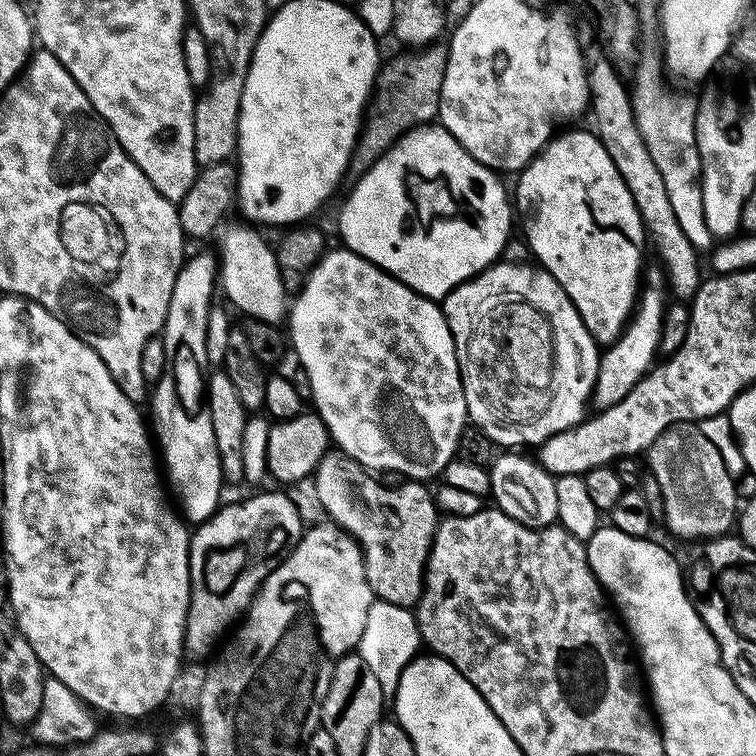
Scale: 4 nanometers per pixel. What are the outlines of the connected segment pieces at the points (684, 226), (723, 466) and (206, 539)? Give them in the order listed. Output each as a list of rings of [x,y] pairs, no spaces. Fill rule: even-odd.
[[[645,47],[634,69],[636,81],[630,84],[630,97],[633,118],[637,129],[644,139],[646,150],[662,176],[666,195],[673,207],[674,217],[682,233],[696,250],[711,249],[714,244],[712,231],[706,226],[702,210],[702,190],[700,189],[700,149],[693,146],[696,142],[696,113],[683,108],[670,93],[664,89],[665,77],[662,75],[662,60],[652,48]],[[660,72],[661,76],[660,77]],[[676,148],[690,148],[689,152],[679,152]],[[712,244],[712,245],[711,245]]]
[[[699,423],[672,424],[660,435],[646,453],[647,466],[658,480],[664,496],[663,523],[684,540],[703,542],[733,531],[738,520],[736,484],[728,469],[725,453],[714,446]]]
[[[276,491],[280,492],[260,492],[237,504],[225,503],[205,524],[191,533],[188,545],[190,602],[188,621],[184,627],[185,657],[193,656],[200,660],[203,656],[213,655],[214,649],[221,643],[220,635],[224,631],[227,633],[243,617],[265,578],[296,549],[304,536],[306,524],[300,521],[295,502],[284,493],[287,491]]]

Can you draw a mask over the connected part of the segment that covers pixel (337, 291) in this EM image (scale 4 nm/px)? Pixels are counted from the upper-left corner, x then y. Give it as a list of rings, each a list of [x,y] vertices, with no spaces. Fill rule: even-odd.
[[[343,246],[337,248],[337,252],[332,252],[332,250],[325,251],[324,255],[320,257],[320,261],[312,267],[312,271],[308,273],[306,279],[303,281],[302,287],[304,287],[304,289],[302,289],[297,296],[295,293],[294,299],[290,304],[290,319],[287,321],[287,324],[289,323],[288,328],[286,327],[286,336],[290,341],[291,351],[298,354],[300,367],[304,368],[306,377],[310,380],[310,390],[312,391],[312,397],[310,399],[311,407],[314,409],[316,415],[322,418],[324,425],[328,427],[328,435],[331,443],[335,445],[339,451],[346,453],[350,458],[354,458],[361,468],[365,470],[375,470],[377,473],[397,472],[397,474],[400,475],[397,477],[407,478],[409,480],[418,480],[421,482],[431,481],[431,476],[439,477],[441,473],[443,473],[445,466],[457,455],[456,447],[460,444],[460,435],[464,432],[464,424],[467,425],[469,423],[468,407],[466,406],[466,398],[464,397],[464,391],[462,390],[462,378],[460,377],[462,358],[456,353],[456,343],[452,337],[447,318],[444,316],[444,311],[437,301],[429,300],[428,297],[418,294],[414,289],[407,288],[400,280],[396,280],[388,272],[384,272],[381,268],[377,268],[375,264],[372,264],[366,258],[362,258],[357,252],[350,252]]]

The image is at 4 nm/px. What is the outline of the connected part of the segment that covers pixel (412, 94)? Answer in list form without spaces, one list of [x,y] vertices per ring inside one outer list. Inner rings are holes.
[[[435,42],[419,50],[405,51],[405,56],[396,56],[381,67],[369,99],[356,145],[346,173],[349,181],[355,182],[369,172],[383,158],[400,137],[412,128],[431,124],[440,115],[442,78],[446,74],[448,49]]]

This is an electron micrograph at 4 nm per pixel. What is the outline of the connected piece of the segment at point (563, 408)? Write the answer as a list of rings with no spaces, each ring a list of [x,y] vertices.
[[[556,290],[556,316],[552,316],[550,322],[552,322],[552,326],[548,326],[548,328],[552,330],[552,334],[550,334],[552,344],[554,344],[554,336],[559,337],[556,350],[558,350],[558,368],[560,368],[562,376],[556,376],[556,378],[558,380],[562,378],[562,404],[556,406],[554,410],[550,410],[550,414],[544,414],[548,418],[542,420],[542,428],[528,430],[528,436],[502,438],[502,446],[507,446],[512,450],[522,446],[522,438],[526,438],[526,446],[540,446],[554,434],[565,432],[567,428],[572,428],[575,424],[580,423],[589,411],[590,397],[596,388],[602,355],[601,349],[598,347],[596,339],[587,335],[586,326],[578,314],[578,310],[570,302],[568,295],[560,294],[558,290]]]

